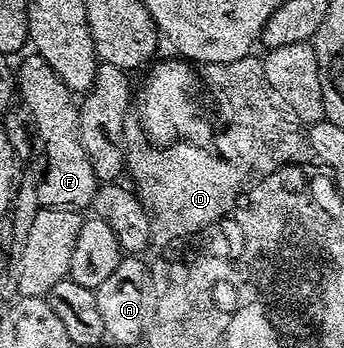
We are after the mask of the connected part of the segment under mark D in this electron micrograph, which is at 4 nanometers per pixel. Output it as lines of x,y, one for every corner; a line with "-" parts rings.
250,54
243,59
227,63
227,73
231,83
237,85
237,91
241,95
241,107
239,115
232,116
227,121
223,154
213,156
208,150
188,149
182,142
164,147
148,145
125,153
126,172
133,177
136,192
151,216
150,239
154,250
166,250
172,241
183,239
220,222
234,210
239,201
237,199
243,193
248,194
279,168
306,164
306,159
311,155
311,142
307,140
305,125
297,117
297,113
293,113
293,108
281,98
281,93
277,93
277,89
269,85
262,58

